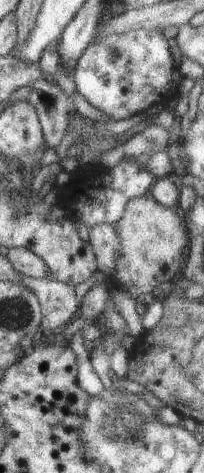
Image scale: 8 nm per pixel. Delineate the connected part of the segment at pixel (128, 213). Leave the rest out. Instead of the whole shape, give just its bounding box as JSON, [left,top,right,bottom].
[112,193,188,299]

